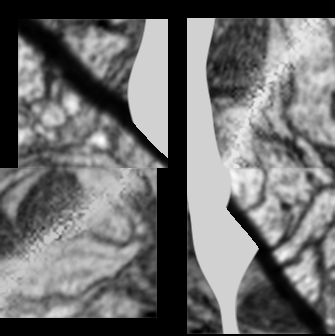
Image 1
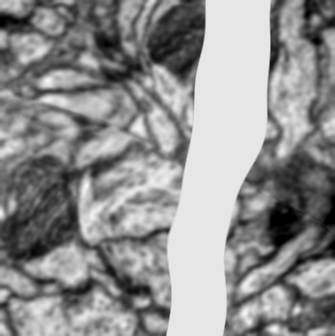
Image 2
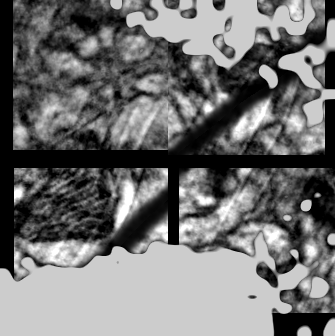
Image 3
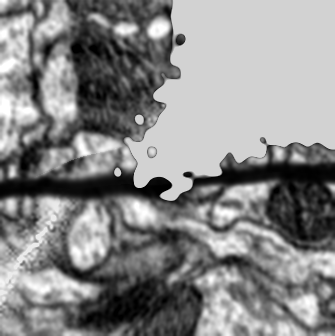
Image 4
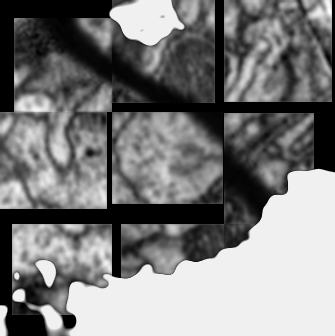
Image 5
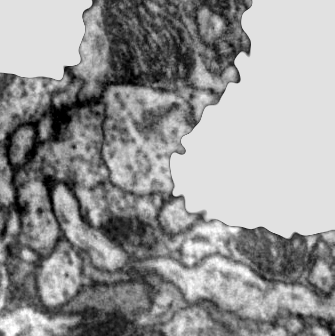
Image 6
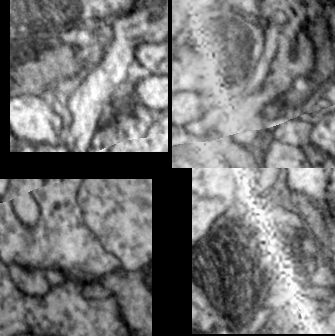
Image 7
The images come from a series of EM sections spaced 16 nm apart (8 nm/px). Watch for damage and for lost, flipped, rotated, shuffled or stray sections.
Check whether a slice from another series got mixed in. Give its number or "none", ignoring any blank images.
none

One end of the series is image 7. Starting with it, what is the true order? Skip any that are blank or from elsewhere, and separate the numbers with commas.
7, 5, 4, 6, 2, 3, 1

